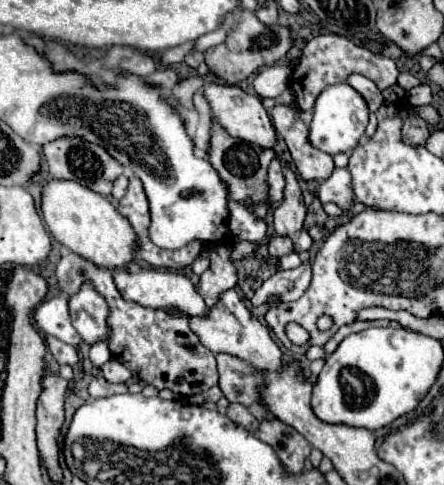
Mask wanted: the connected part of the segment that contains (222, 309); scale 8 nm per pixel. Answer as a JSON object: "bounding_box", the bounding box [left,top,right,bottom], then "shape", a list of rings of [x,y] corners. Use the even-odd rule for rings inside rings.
{"bounding_box":[163,289,281,371],"shape":[[[233,289],[221,293],[217,303],[213,307],[209,307],[207,315],[203,315],[203,317],[191,317],[179,309],[163,309],[163,311],[169,315],[175,315],[175,317],[185,317],[189,321],[191,331],[213,353],[231,353],[239,359],[249,361],[259,371],[263,371],[263,369],[275,371],[281,365],[281,349],[271,339],[269,329],[249,313],[245,303],[239,299],[239,295]]]}

